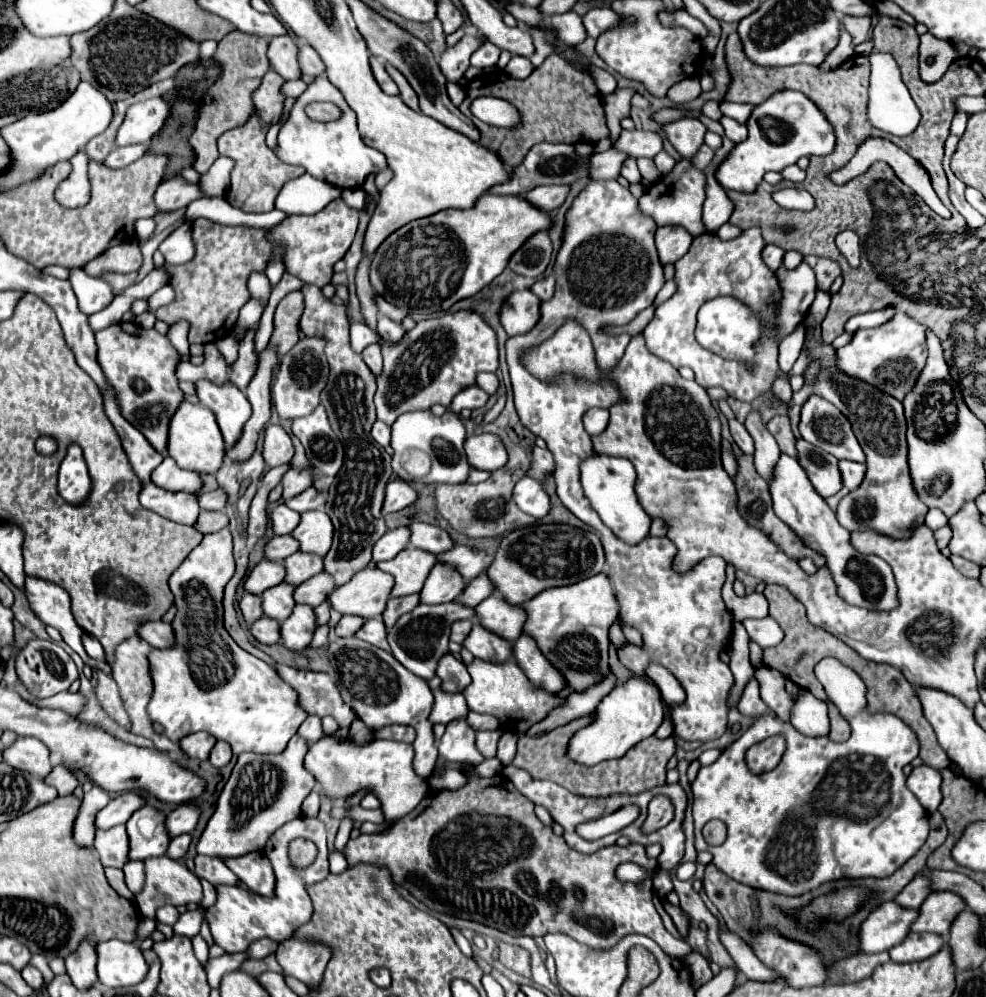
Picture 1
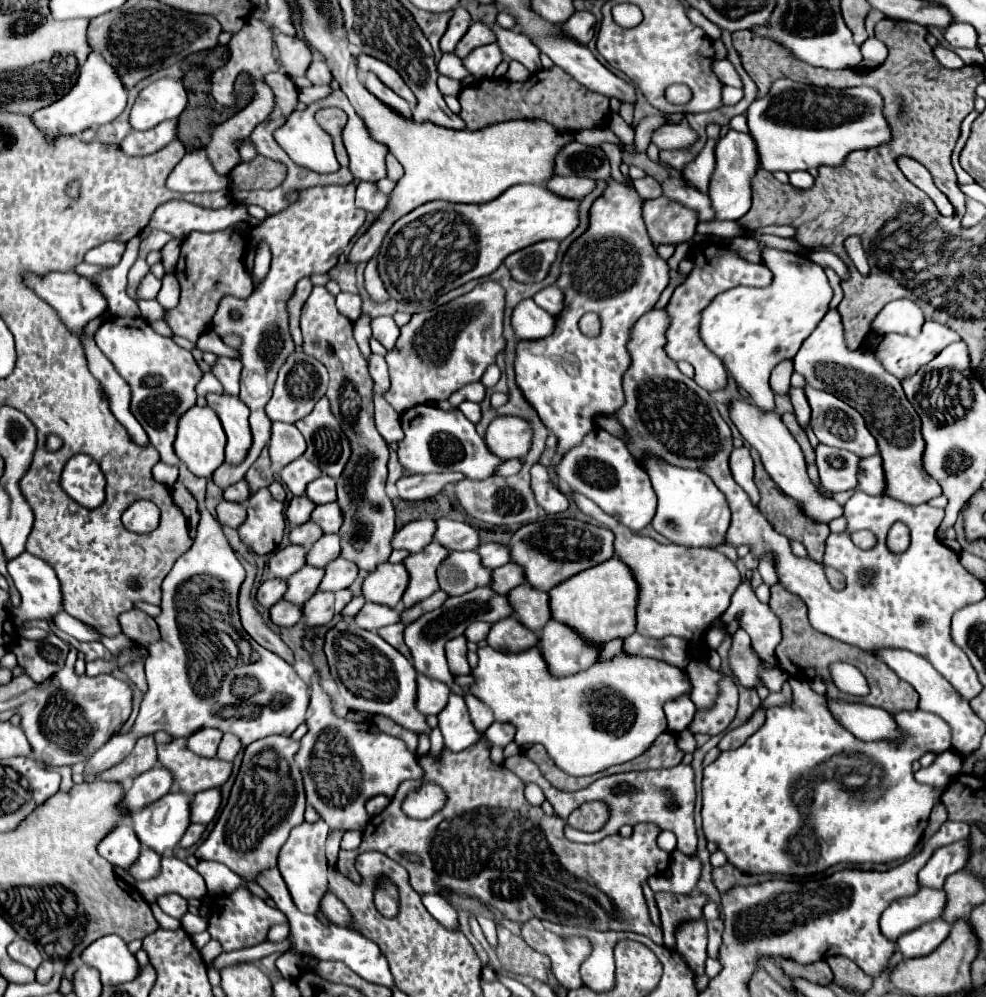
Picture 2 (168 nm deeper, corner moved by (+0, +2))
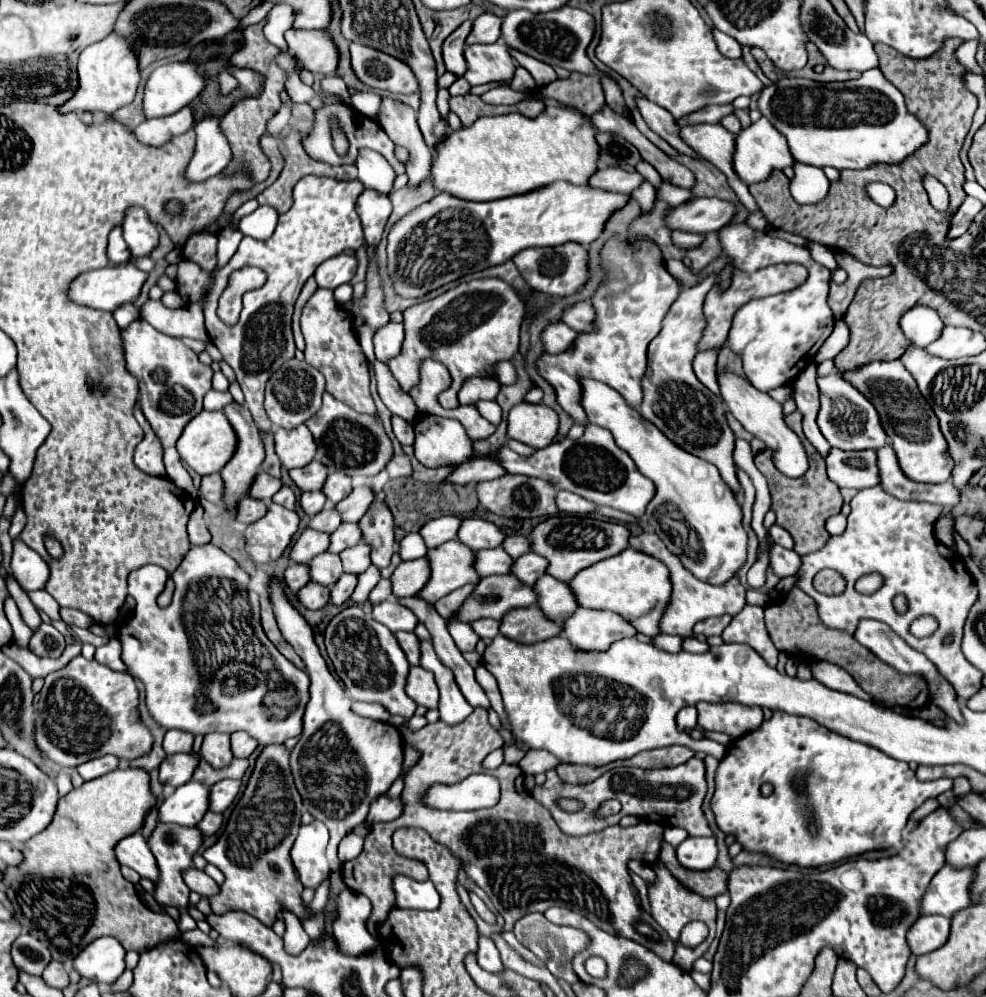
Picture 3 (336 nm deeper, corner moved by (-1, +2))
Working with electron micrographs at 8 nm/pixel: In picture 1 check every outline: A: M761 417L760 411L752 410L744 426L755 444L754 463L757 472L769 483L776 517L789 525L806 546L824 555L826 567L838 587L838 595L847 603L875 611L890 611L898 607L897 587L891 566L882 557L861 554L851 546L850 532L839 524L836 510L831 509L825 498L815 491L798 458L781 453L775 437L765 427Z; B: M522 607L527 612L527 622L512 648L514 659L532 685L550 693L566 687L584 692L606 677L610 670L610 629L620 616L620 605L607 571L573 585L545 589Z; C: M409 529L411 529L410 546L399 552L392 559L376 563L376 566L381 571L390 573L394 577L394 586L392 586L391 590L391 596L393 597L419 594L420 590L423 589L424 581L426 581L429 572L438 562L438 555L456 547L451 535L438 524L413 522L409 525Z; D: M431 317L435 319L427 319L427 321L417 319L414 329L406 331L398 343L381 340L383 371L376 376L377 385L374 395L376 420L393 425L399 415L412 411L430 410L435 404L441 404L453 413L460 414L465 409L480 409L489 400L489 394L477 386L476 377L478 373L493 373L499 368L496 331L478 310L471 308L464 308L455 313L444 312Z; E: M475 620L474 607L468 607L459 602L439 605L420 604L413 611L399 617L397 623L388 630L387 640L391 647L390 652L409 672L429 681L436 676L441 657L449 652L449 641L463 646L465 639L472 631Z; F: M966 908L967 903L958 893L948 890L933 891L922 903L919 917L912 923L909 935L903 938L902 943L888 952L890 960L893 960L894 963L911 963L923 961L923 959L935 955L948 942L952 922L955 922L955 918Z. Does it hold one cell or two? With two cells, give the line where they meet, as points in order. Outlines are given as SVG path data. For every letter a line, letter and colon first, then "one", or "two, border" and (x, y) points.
A: two, border (781, 453), (775, 461), (773, 474), (769, 482)
B: two, border (523, 634), (526, 632), (534, 640), (543, 655), (559, 671), (567, 686)
C: two, border (410, 546), (422, 548), (437, 555)
D: two, border (475, 384), (463, 388), (450, 401), (448, 406)
E: two, border (474, 621), (472, 619), (456, 620), (450, 627), (450, 640)
F: two, border (910, 932), (937, 932), (945, 942)

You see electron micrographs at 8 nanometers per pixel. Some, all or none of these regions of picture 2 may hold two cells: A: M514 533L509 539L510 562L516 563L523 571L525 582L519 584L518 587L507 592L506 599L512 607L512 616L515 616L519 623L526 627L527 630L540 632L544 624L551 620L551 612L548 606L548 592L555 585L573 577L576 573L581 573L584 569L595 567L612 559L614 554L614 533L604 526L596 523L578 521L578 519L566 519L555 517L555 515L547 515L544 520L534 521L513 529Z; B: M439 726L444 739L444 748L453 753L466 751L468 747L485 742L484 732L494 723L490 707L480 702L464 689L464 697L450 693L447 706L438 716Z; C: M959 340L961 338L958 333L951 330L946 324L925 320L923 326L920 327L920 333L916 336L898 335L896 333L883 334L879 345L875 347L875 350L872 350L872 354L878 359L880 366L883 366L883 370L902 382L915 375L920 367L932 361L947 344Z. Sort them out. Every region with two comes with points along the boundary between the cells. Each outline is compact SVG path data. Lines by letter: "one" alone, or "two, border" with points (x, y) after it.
A: two, border (525, 582), (537, 590), (547, 592)
B: two, border (464, 697), (463, 700), (471, 724), (483, 734)
C: one

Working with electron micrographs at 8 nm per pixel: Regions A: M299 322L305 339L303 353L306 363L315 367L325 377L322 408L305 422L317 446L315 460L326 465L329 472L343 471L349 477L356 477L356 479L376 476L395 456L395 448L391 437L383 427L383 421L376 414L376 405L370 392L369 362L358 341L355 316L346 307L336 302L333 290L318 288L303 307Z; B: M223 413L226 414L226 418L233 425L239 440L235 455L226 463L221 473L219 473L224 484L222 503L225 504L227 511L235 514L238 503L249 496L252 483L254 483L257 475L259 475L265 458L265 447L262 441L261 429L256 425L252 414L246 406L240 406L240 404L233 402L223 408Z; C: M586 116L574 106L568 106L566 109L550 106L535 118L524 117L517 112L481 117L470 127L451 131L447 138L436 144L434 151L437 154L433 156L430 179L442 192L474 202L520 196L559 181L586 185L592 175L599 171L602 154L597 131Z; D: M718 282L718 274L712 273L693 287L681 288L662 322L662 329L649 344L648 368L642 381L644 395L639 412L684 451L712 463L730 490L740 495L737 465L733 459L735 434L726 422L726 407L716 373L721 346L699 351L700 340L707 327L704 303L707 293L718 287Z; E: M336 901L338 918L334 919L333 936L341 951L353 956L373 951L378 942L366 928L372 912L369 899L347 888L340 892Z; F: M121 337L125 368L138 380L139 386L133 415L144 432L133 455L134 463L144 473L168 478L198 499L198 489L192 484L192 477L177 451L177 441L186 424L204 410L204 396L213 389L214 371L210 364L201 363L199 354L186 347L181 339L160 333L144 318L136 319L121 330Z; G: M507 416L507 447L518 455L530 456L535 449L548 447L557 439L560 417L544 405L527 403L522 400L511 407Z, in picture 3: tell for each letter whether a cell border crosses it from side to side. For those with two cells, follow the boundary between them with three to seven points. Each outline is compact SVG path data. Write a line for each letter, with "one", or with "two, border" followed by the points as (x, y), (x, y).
A: two, border (325, 391), (327, 390), (359, 412), (375, 414)
B: one
C: one
D: two, border (699, 351), (692, 361), (695, 376), (705, 386), (720, 396)
E: one
F: two, border (138, 401), (145, 418), (161, 442), (162, 460), (167, 477)
G: two, border (507, 438), (521, 440), (534, 449)

